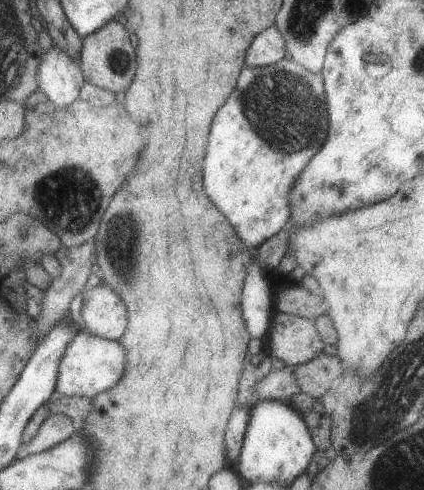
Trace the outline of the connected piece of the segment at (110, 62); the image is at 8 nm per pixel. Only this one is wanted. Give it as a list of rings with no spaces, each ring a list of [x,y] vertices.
[[[109,21],[101,30],[86,36],[80,58],[87,81],[114,93],[126,92],[138,71],[136,47],[130,41],[130,31],[120,21]]]

